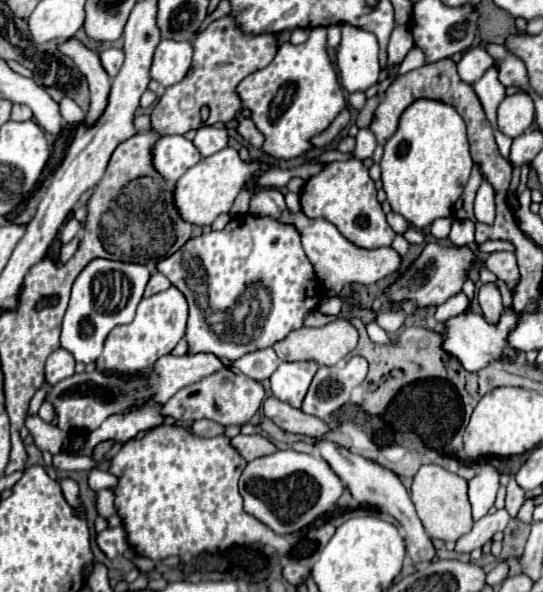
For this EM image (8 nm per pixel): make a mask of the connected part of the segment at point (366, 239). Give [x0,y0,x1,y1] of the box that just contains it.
[300,159,396,249]

